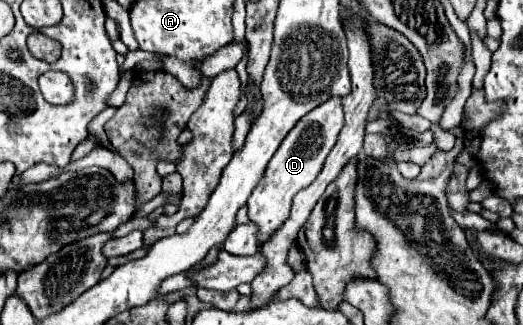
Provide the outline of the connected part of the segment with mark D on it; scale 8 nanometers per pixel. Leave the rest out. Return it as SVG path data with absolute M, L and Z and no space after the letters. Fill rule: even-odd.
M331 97L329 101L325 101L323 105L313 109L309 115L305 115L283 139L283 143L275 151L271 163L267 165L263 179L257 183L251 197L247 199L247 215L249 215L249 221L257 225L259 245L263 245L265 239L275 235L275 231L279 231L279 227L287 221L293 197L303 187L313 183L313 179L317 179L319 167L323 167L323 159L327 159L341 129L343 129L341 99Z

